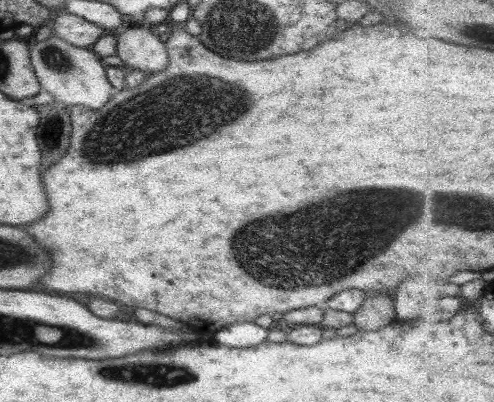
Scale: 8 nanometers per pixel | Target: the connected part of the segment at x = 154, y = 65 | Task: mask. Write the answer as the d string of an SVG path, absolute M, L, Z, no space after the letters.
M127 25L115 33L116 54L121 63L147 75L161 72L169 57L163 37L154 35L148 26Z

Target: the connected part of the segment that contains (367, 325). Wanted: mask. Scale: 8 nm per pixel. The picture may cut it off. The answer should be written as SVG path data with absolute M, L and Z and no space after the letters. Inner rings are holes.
M391 292L367 294L363 305L352 315L358 331L377 331L396 320L391 299Z

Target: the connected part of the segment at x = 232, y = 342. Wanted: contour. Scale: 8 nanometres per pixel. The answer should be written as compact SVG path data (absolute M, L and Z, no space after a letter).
M243 322L239 324L231 324L214 333L215 342L223 344L223 346L231 346L231 348L249 348L249 346L257 346L265 341L268 332L265 328L260 328L251 322Z

